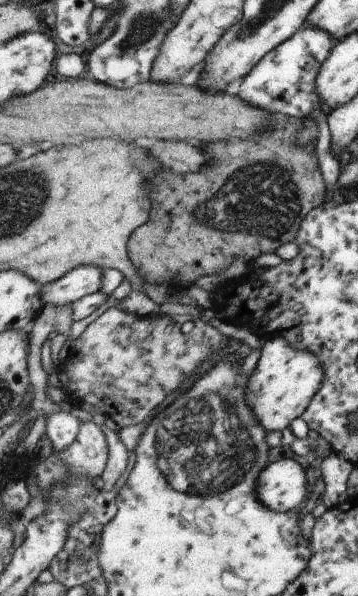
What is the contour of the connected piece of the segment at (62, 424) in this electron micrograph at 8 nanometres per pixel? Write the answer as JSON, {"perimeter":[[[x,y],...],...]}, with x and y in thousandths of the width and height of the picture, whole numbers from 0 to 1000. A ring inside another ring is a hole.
{"perimeter":[[[159,691],[123,696],[123,700],[126,728],[142,740],[151,757],[179,758],[212,743],[226,708],[212,698],[201,698],[196,691]]]}

